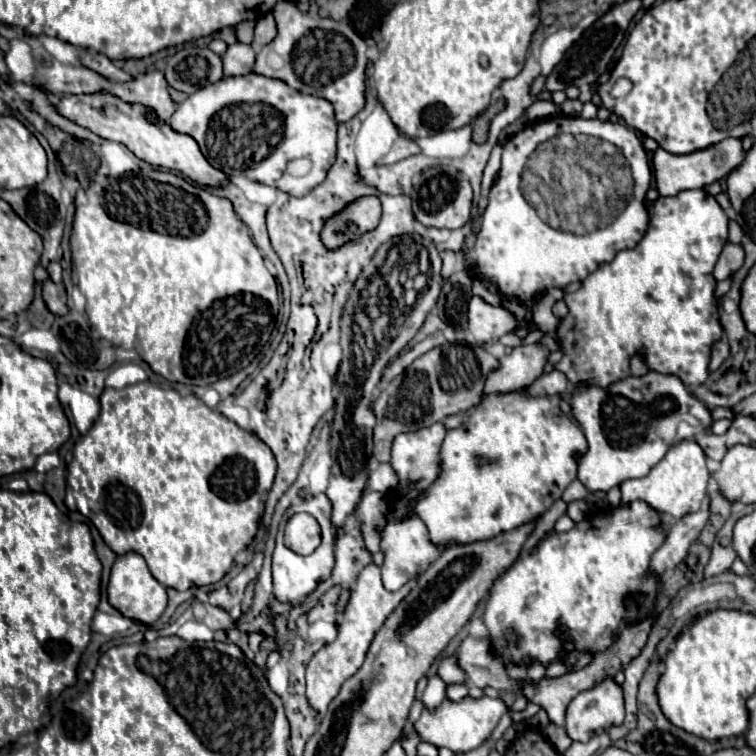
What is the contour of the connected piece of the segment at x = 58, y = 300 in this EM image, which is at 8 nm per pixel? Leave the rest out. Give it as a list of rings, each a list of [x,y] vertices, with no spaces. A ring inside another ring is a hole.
[[[50,279],[42,285],[42,299],[46,303],[46,307],[54,313],[54,315],[66,315],[68,307],[66,307],[66,291],[62,285],[52,283]]]

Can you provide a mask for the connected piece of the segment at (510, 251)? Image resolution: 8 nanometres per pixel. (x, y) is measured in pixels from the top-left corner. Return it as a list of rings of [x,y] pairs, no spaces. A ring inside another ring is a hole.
[[[556,115],[550,121],[540,123],[528,123],[520,133],[516,133],[508,143],[504,143],[502,153],[502,169],[498,183],[490,189],[488,207],[482,215],[482,227],[476,237],[474,255],[478,271],[492,281],[498,291],[506,297],[516,297],[520,301],[532,301],[540,293],[552,287],[568,287],[574,281],[586,279],[590,273],[598,269],[600,263],[612,261],[614,255],[622,249],[632,249],[638,245],[638,241],[644,237],[648,227],[648,209],[646,209],[646,191],[650,189],[653,179],[649,159],[646,159],[646,151],[642,149],[642,141],[636,131],[622,123],[612,121],[600,121],[600,119],[582,119],[582,117],[564,117]],[[558,133],[584,133],[598,139],[604,139],[612,145],[616,145],[624,159],[628,161],[634,177],[634,193],[626,209],[604,229],[596,229],[588,235],[572,235],[558,229],[552,229],[546,225],[536,211],[526,203],[520,191],[520,173],[524,169],[526,159],[536,151],[536,147]]]

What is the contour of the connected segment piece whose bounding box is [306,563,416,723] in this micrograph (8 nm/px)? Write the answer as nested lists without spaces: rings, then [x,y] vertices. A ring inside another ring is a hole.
[[[370,563],[368,569],[364,569],[360,573],[360,577],[352,589],[348,607],[344,611],[344,621],[338,627],[336,641],[322,647],[306,667],[306,699],[308,699],[308,705],[314,709],[318,723],[322,721],[330,701],[338,695],[342,683],[346,679],[350,679],[364,663],[364,657],[366,657],[366,651],[374,639],[374,633],[382,627],[382,623],[388,619],[388,615],[400,605],[400,601],[412,591],[414,585],[416,585],[416,579],[412,579],[400,591],[390,593],[384,589],[380,569],[374,563]]]

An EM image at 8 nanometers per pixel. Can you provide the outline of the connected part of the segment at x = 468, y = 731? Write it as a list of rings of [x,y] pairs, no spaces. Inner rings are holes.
[[[464,697],[460,703],[452,703],[444,699],[444,703],[434,709],[434,711],[422,711],[420,721],[416,723],[416,729],[420,737],[436,747],[448,747],[454,753],[466,753],[470,749],[480,747],[496,729],[500,717],[508,711],[502,699],[492,699],[492,697],[482,697],[482,699],[472,699]]]

